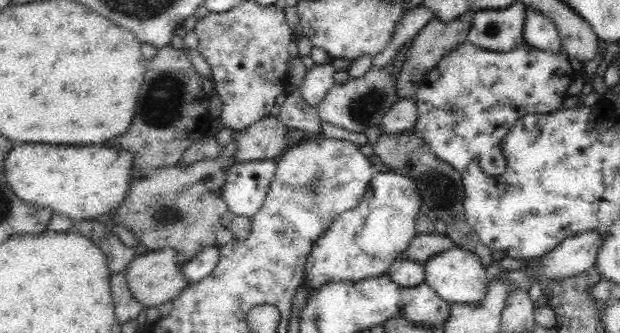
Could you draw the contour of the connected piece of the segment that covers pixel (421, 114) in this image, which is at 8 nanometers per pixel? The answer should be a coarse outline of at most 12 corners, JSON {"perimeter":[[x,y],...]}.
{"perimeter":[[467,40],[427,72],[414,134],[505,172],[520,116],[563,109],[567,53]]}

